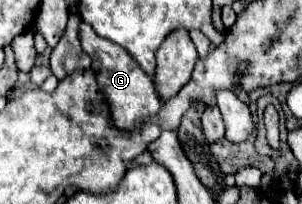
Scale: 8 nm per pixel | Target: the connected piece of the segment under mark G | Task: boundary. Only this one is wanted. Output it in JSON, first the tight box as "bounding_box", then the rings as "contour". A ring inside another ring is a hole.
{"bounding_box":[80,23,160,129],"contour":[[[80,23],[80,41],[84,51],[92,57],[92,71],[96,73],[100,93],[104,95],[108,107],[110,107],[110,123],[118,129],[136,127],[138,121],[144,117],[152,117],[160,111],[160,97],[154,89],[154,81],[142,73],[142,69],[136,65],[136,61],[116,43],[102,39],[94,33],[94,29],[86,23]]]}

